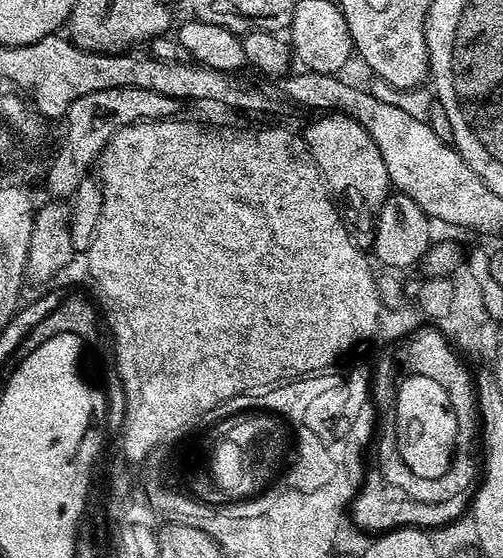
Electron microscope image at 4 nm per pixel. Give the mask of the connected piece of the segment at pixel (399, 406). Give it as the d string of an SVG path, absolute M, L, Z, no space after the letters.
M415 374L406 375L404 381L396 384L396 401L394 405L395 427L398 440L398 450L401 452L401 461L414 474L421 478L436 479L446 473L451 466L455 454L455 434L458 421L454 416L454 408L450 404L449 395L433 379Z

